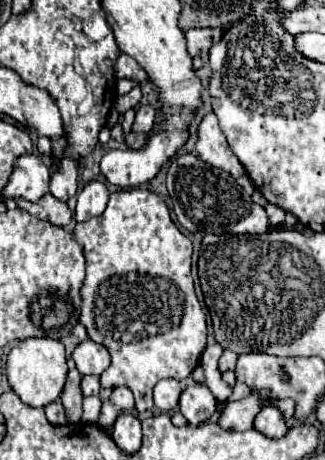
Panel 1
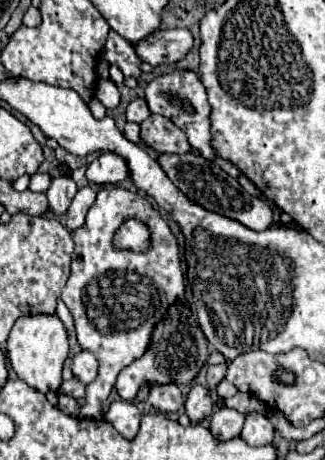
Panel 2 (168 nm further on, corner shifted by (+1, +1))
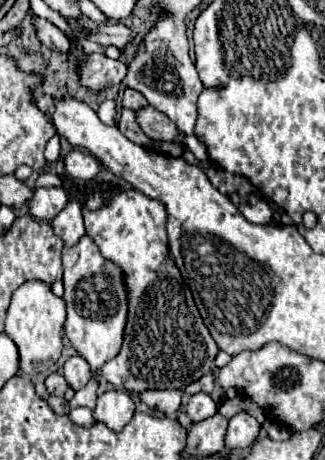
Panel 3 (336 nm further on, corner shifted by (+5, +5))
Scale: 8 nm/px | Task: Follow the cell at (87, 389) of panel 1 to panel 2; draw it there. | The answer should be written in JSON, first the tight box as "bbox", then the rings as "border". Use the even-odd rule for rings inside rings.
{"bbox":[57,378,85,398],"border":[[[71,378],[71,380],[63,380],[57,392],[59,392],[59,394],[67,394],[67,396],[73,396],[73,398],[83,398],[83,396],[85,396],[85,384],[81,384],[77,378]]]}

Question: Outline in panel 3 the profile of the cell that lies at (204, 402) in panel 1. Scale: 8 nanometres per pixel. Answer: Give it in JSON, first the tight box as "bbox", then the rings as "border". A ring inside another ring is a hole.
{"bbox":[185,392,217,422],"border":[[[197,392],[197,394],[193,394],[189,398],[185,410],[187,410],[187,416],[193,422],[201,422],[201,420],[205,420],[205,418],[209,418],[209,416],[213,416],[217,412],[217,404],[211,400],[209,394]]]}

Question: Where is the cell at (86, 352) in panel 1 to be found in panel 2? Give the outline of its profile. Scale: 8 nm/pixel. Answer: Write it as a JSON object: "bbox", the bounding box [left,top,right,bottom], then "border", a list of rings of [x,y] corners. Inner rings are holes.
{"bbox":[71,350,99,384],"border":[[[87,350],[79,352],[79,354],[73,358],[73,364],[71,364],[73,376],[79,378],[83,384],[91,384],[91,382],[97,378],[97,368],[99,368],[97,358],[95,358],[91,352],[87,352]]]}

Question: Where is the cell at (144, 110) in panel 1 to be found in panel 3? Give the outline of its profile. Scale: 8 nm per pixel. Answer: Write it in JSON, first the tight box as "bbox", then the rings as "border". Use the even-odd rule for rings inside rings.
{"bbox":[123,88,147,112],"border":[[[127,88],[127,90],[125,90],[125,94],[123,94],[123,106],[135,112],[135,110],[145,108],[145,106],[147,106],[147,100],[145,100],[145,96],[141,96],[137,90]]]}

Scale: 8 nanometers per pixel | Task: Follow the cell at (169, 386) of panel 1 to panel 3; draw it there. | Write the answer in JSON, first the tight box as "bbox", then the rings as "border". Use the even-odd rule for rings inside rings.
{"bbox":[139,390,181,416],"border":[[[145,390],[139,396],[151,410],[159,410],[161,414],[171,416],[181,406],[181,394],[181,390]]]}

